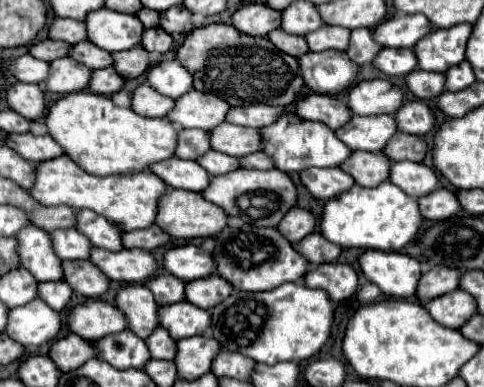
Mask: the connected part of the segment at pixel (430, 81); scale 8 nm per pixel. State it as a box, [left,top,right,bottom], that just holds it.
[405,69,445,99]

